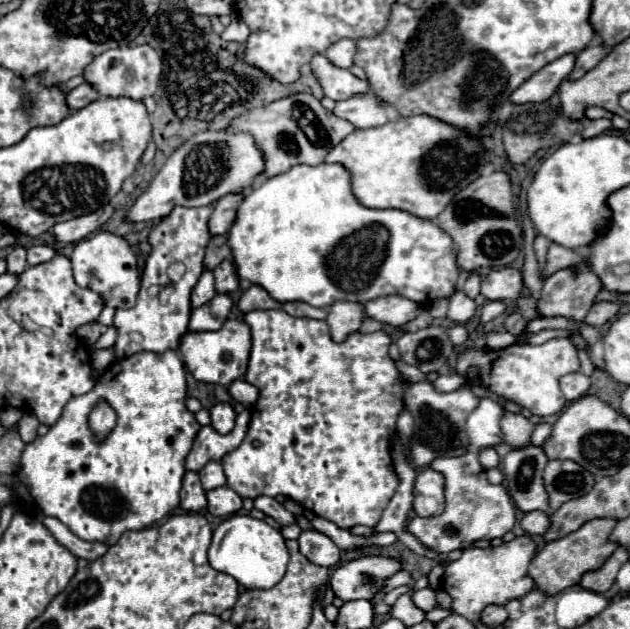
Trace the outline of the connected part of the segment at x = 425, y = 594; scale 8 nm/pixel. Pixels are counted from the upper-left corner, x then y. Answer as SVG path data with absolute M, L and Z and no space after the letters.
M419 589L419 591L413 591L413 603L423 609L423 611L431 611L433 607L437 607L435 603L435 591L433 589Z

